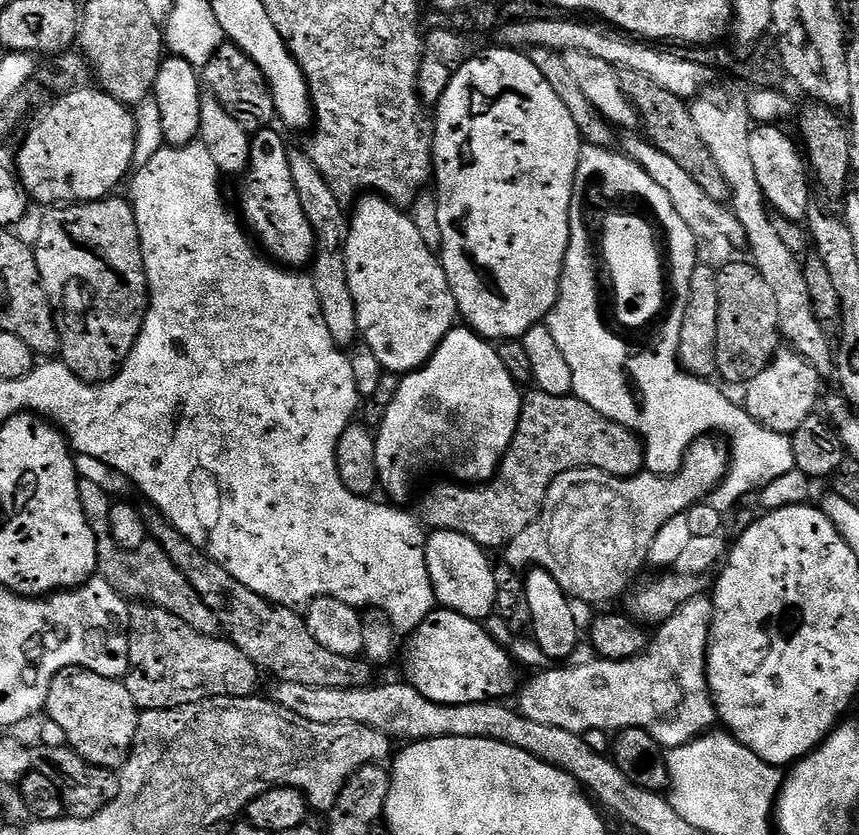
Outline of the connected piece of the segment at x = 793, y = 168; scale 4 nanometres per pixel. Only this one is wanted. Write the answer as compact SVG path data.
M776 124L753 127L750 134L750 159L754 161L754 174L758 174L758 186L762 186L769 209L775 215L800 222L807 217L808 209L814 203L814 188L810 183L810 172L801 145L795 139L792 141L780 128L783 127Z

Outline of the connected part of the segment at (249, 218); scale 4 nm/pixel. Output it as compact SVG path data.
M269 126L252 136L248 171L242 176L244 185L240 188L239 211L259 247L277 265L296 270L301 267L300 256L308 258L315 253L316 235L310 226L310 218L306 218L306 210L302 210L302 198L290 174L289 145L284 145L283 138L274 129Z

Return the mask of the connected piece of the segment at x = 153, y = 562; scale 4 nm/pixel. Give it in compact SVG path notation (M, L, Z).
M81 479L80 497L86 522L90 522L90 530L94 530L96 567L99 575L113 590L129 601L154 604L157 608L182 618L186 626L194 626L194 630L207 636L214 636L220 632L220 623L218 618L214 618L214 610L210 610L210 606L202 602L198 590L194 590L194 586L184 577L182 570L178 570L178 566L170 562L166 550L162 550L159 542L143 544L138 546L138 550L126 550L114 542L114 534L110 530L110 510L114 500L105 488Z

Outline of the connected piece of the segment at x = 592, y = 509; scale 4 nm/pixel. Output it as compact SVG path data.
M709 434L701 436L700 439L696 440L691 447L688 448L688 452L684 455L684 465L680 468L679 472L670 476L662 476L647 470L639 472L637 476L611 476L602 470L594 470L593 468L570 470L566 474L562 474L558 477L558 479L550 486L548 497L544 500L544 511L541 512L537 520L530 526L526 526L526 530L522 530L522 534L518 534L518 538L511 540L507 548L503 549L503 563L506 563L517 570L541 568L542 570L546 570L558 581L558 583L560 583L562 590L569 598L581 600L582 602L586 602L593 606L608 604L611 600L618 599L619 596L635 582L636 575L643 570L644 563L648 560L648 551L653 551L656 539L658 538L658 530L662 530L662 526L666 526L666 522L670 522L670 518L685 515L693 504L707 501L709 497L711 497L708 495L723 482L724 475L728 472L728 458L730 459L729 445L725 443L723 439Z

